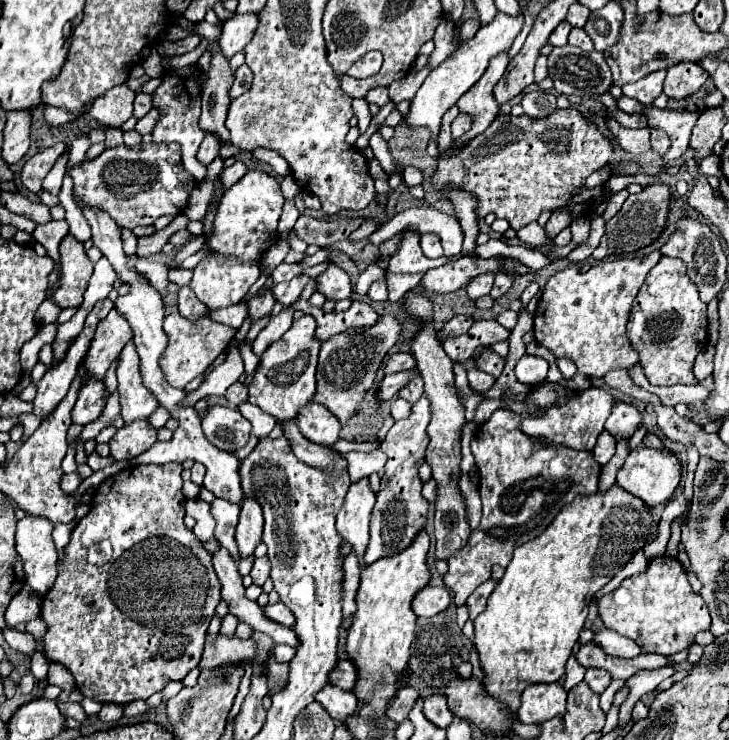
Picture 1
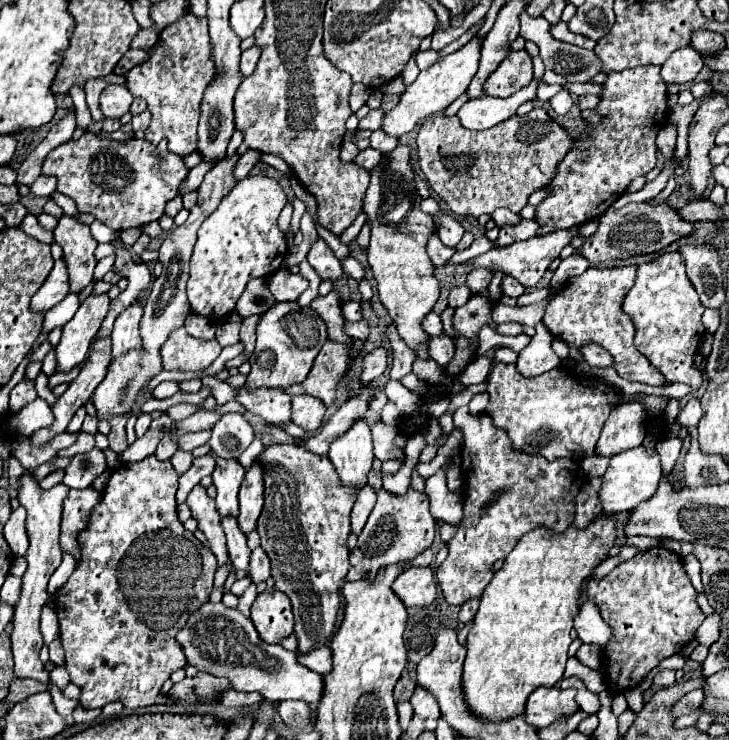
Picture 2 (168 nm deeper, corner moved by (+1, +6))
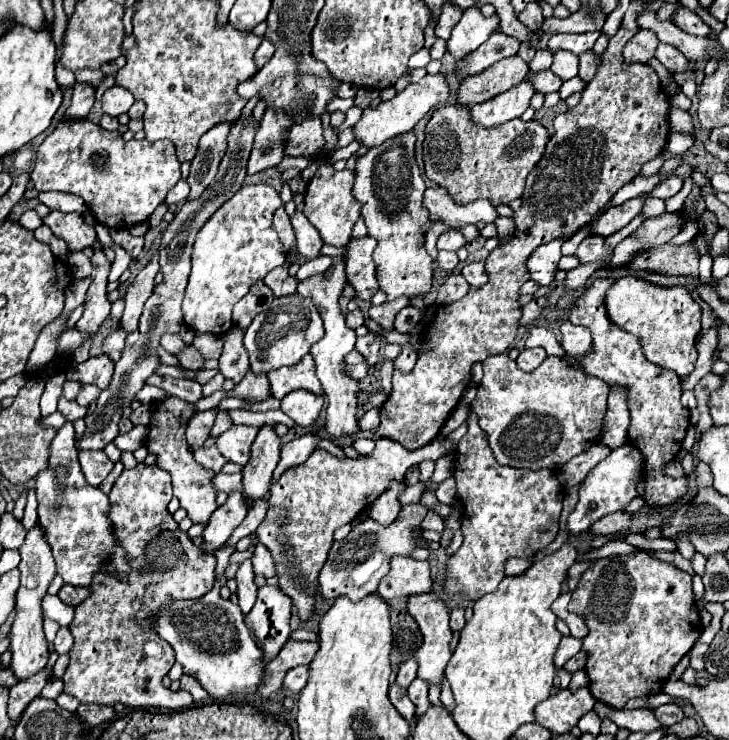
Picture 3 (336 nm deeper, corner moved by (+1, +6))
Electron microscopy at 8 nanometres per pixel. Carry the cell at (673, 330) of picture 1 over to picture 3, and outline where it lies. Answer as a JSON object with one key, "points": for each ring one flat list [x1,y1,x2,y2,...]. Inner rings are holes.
{"points":[[634,276,620,278,604,294,604,306,608,308,608,318,620,328,636,334,642,340,644,356,662,368,674,370,680,378,688,376,696,364,696,338,700,334,700,306,692,300,692,294,682,288,660,288,646,280]]}

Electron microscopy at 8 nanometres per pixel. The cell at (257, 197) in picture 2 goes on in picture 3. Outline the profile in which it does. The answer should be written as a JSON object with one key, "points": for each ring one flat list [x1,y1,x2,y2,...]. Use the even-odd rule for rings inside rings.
{"points":[[242,186,200,228,192,250,192,272,182,302,188,328,198,334,224,334,232,328,232,308,248,294,250,286,286,262,286,250,272,228,274,212,282,206,272,186]]}

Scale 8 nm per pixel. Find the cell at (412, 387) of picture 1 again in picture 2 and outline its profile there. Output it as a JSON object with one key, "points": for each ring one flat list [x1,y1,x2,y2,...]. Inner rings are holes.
{"points":[[394,326,388,328,386,336,388,336,390,342,392,342,392,358,394,358,394,360,392,360,390,376,392,376,394,380,402,380,406,374,412,372,412,364,414,364,414,360,416,360,416,354,400,340,400,336,396,334,396,328,394,328]]}

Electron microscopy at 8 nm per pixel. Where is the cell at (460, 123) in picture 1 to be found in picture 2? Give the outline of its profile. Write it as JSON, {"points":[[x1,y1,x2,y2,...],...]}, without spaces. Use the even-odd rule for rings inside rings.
{"points":[[534,78,528,86,524,86,522,90,518,90,516,94,512,94,508,98,482,96,482,98,468,100,458,110,460,124,464,128,468,128,468,130,486,130,486,128,492,128,498,122,514,116,520,104,524,104,526,100,534,100,536,98,536,88,538,88,538,80]]}

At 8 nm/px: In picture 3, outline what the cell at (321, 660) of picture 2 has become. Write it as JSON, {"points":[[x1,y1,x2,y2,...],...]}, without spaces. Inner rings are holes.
{"points":[[290,638,280,650,280,654,272,662,268,662,268,676,264,676,264,684,260,684,258,694,266,698,272,692,280,690,286,672,298,664,310,664,316,656,316,650,316,642,296,642]]}

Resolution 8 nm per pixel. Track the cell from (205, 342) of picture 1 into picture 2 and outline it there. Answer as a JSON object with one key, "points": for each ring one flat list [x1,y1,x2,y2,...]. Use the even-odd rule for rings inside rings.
{"points":[[178,328,168,336,164,342,164,348,160,348,164,370,180,370,180,372,196,372,208,368,218,354,222,352,222,346,216,338,212,340,200,340,186,332,186,328]]}

